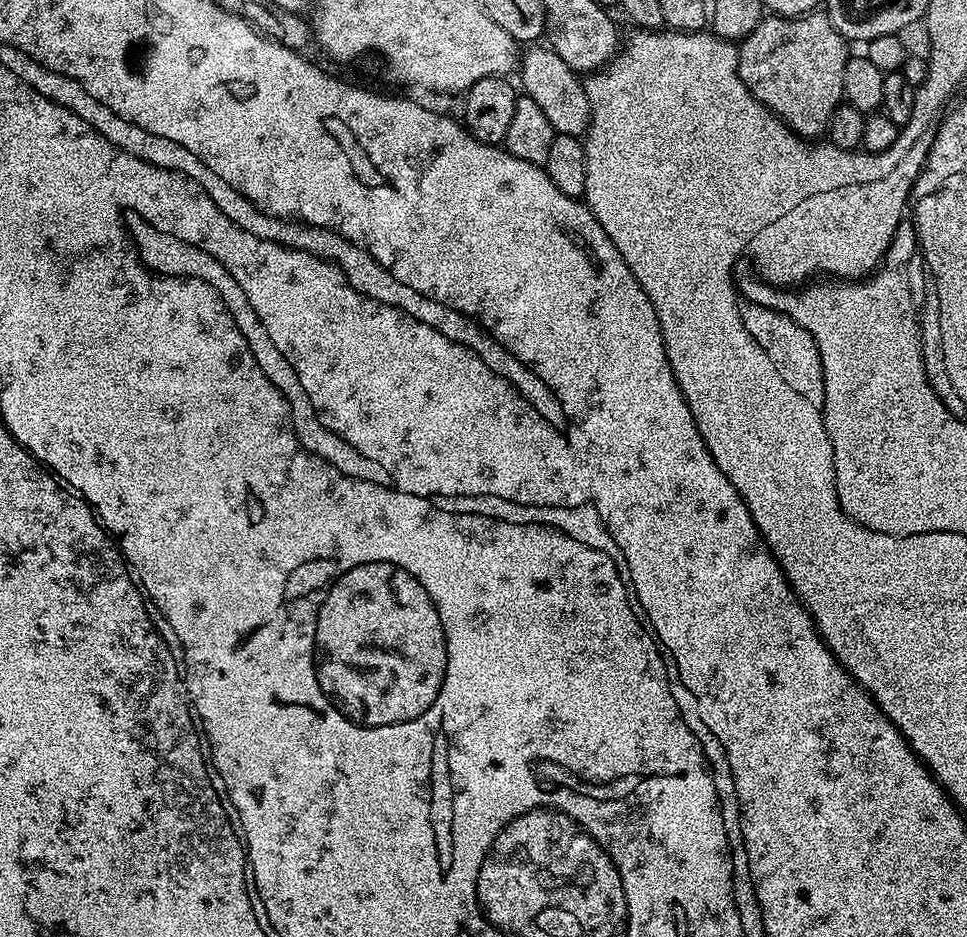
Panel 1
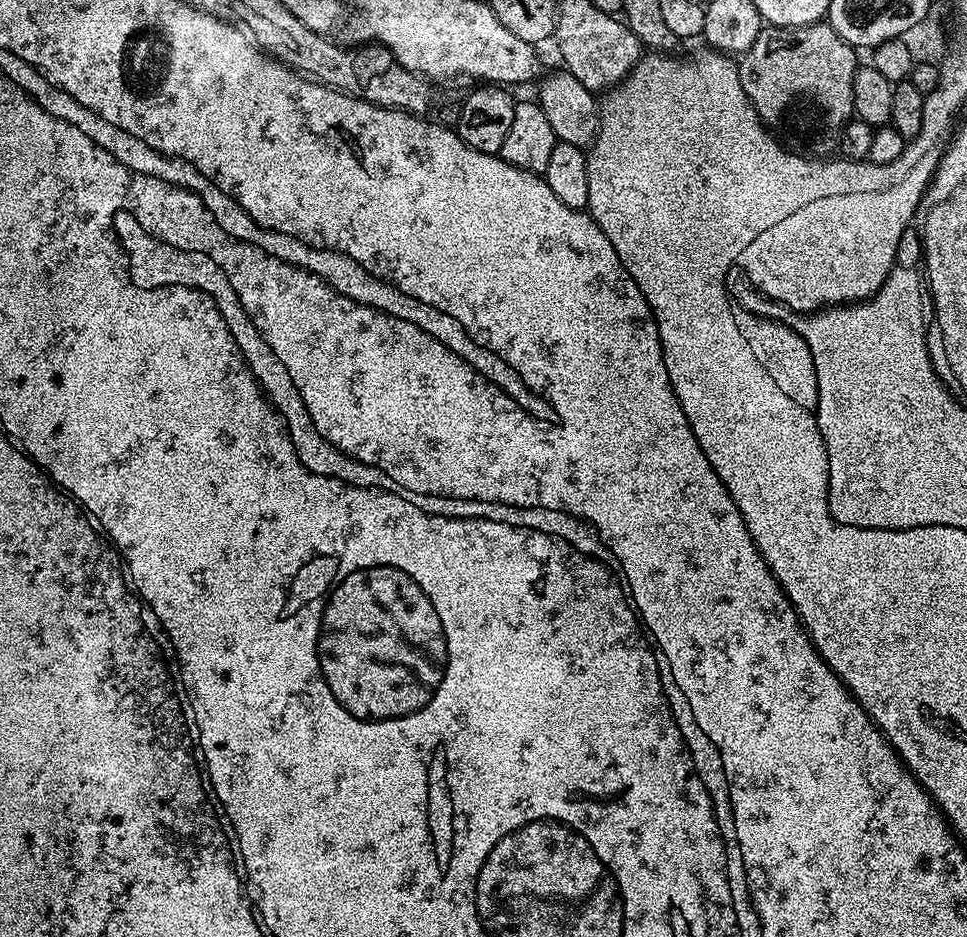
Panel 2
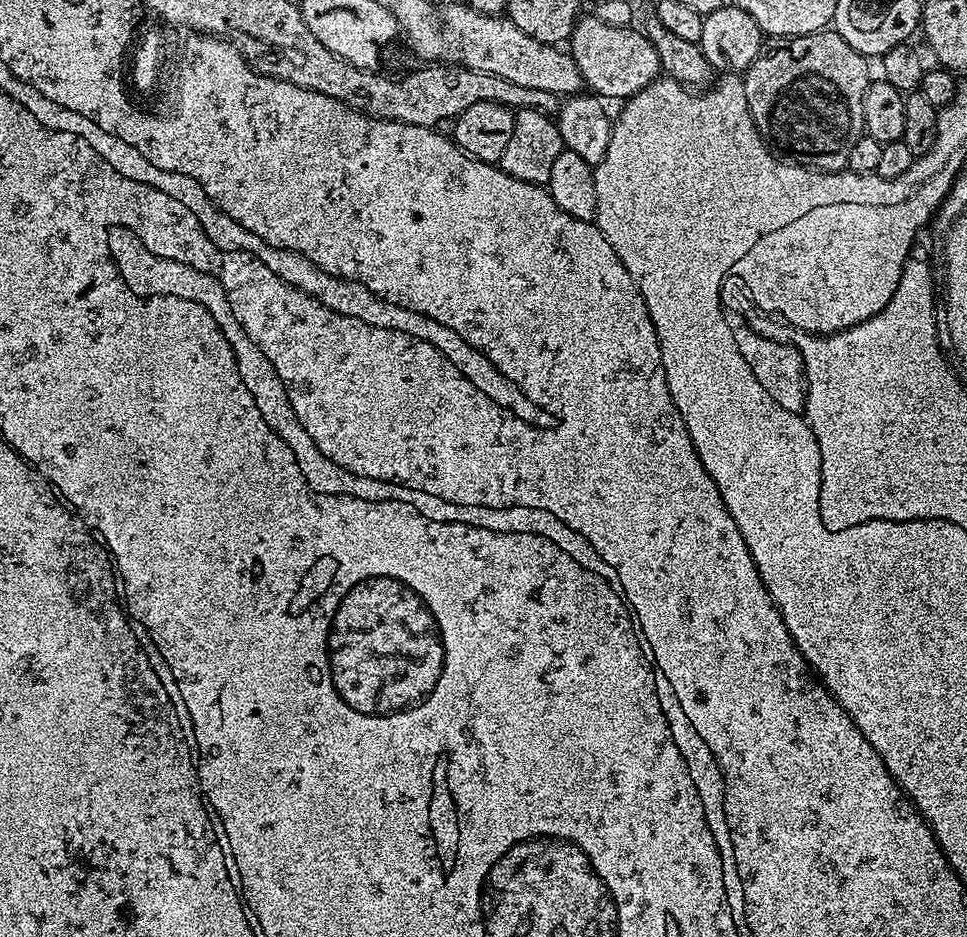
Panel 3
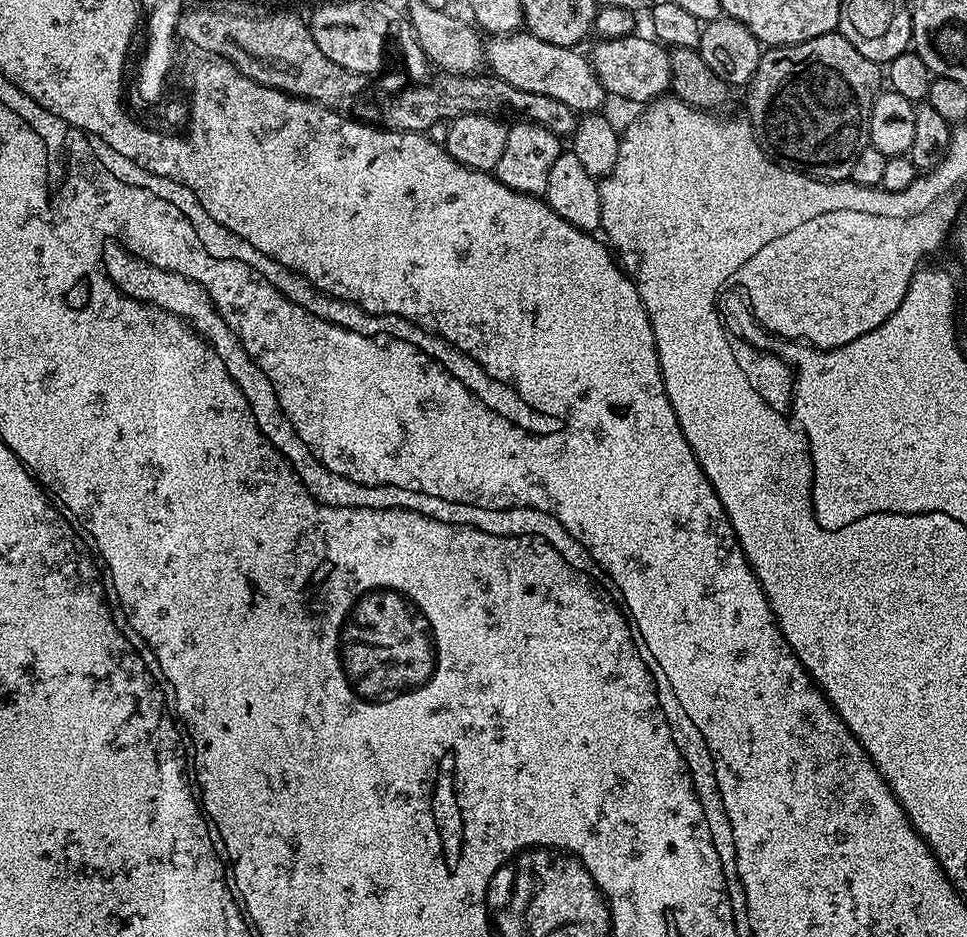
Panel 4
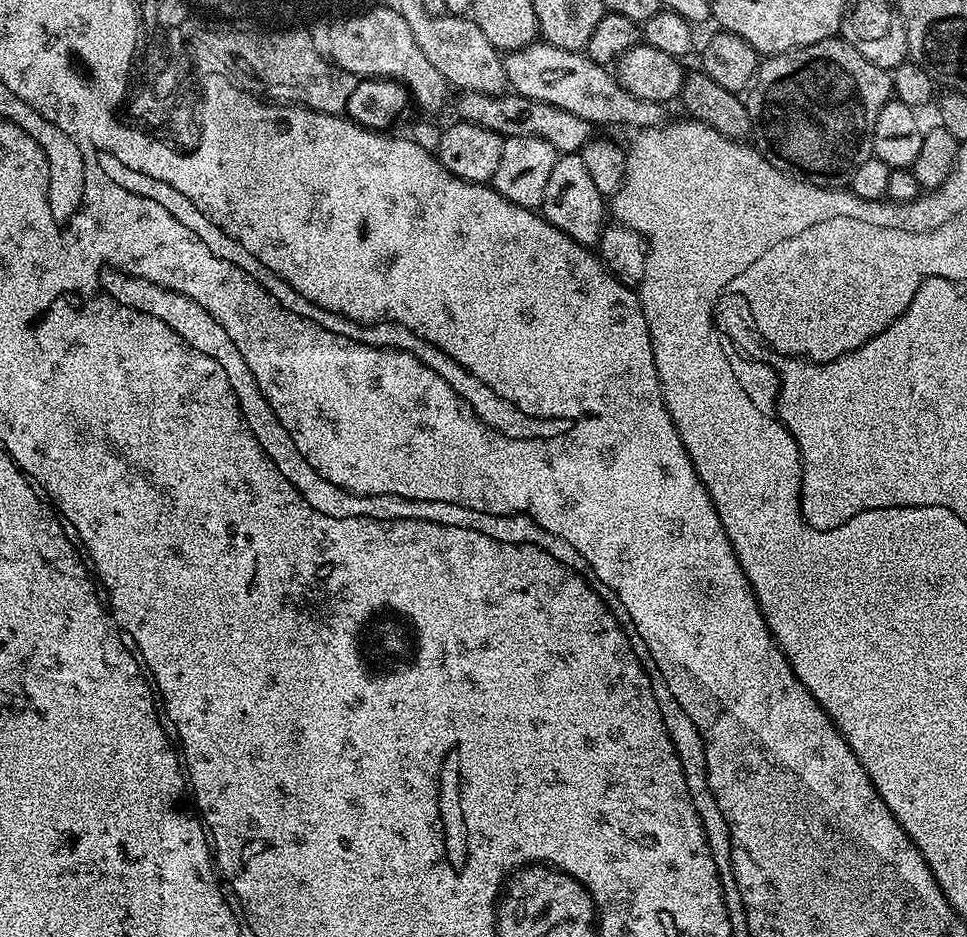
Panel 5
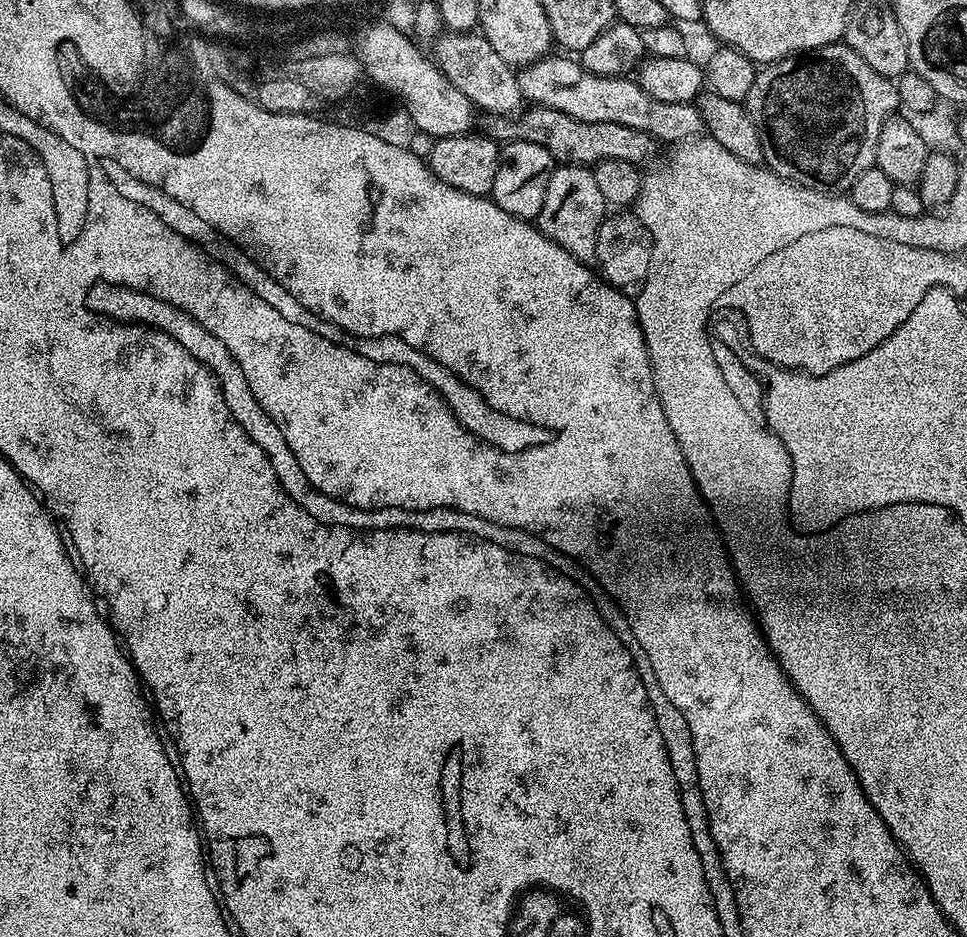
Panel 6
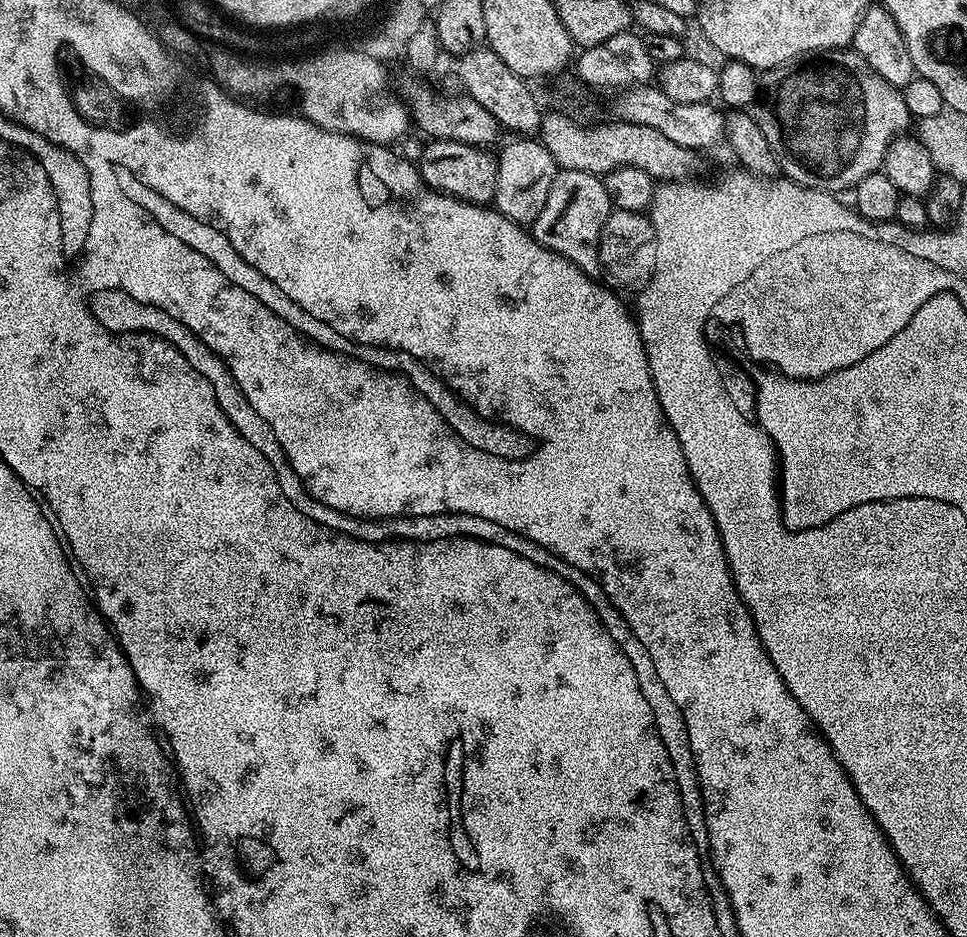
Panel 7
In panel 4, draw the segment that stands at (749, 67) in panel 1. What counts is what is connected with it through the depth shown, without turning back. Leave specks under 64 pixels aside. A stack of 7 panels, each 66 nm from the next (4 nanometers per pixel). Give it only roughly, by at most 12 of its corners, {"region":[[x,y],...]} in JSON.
{"region":[[839,30],[761,51],[746,116],[793,172],[851,177],[881,65]]}

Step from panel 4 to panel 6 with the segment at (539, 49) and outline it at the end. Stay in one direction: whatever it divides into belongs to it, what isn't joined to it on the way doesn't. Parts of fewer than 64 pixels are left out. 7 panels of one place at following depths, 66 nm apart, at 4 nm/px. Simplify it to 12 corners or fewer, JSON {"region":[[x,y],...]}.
{"region":[[568,54],[519,69],[525,101],[578,122],[618,122],[668,146],[701,135],[695,103]]}

